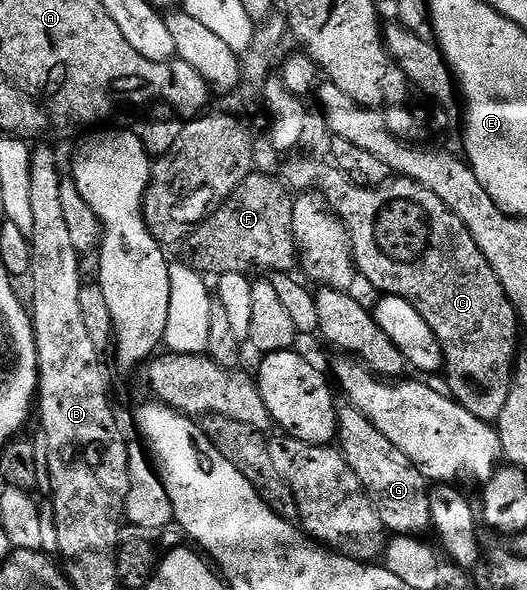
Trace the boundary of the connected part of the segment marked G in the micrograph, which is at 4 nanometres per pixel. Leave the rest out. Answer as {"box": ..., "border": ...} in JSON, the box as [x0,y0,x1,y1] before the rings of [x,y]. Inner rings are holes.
{"box":[336,405,433,536],"border":[[[350,405],[336,408],[336,439],[384,528],[392,535],[427,536],[427,531],[433,530],[428,496],[430,481],[416,468],[414,461],[410,461],[402,449],[397,449],[383,433],[378,433],[378,429]]]}

